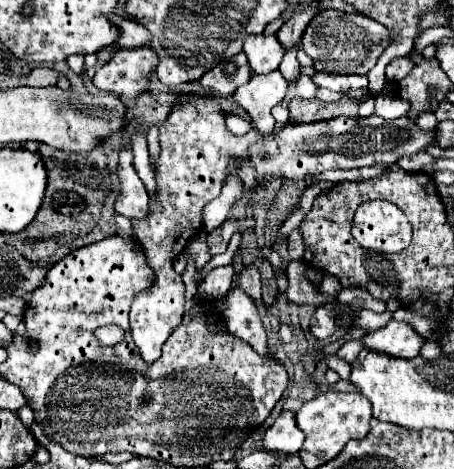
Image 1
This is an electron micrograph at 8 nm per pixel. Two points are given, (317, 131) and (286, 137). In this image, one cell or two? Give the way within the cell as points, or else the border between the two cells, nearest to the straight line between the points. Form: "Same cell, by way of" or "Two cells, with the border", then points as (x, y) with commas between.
Same cell, by way of (301, 131)

